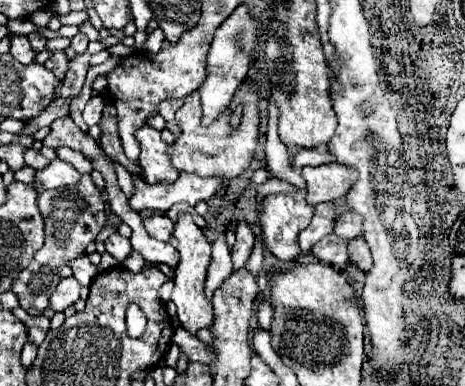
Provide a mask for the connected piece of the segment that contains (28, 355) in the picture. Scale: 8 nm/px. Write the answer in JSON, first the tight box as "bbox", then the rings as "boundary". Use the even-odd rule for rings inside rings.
{"bbox":[21,340,37,368],"boundary":[[[27,340],[23,346],[23,352],[21,352],[21,362],[25,368],[31,366],[31,362],[35,360],[35,354],[37,354],[37,346],[31,340]]]}

